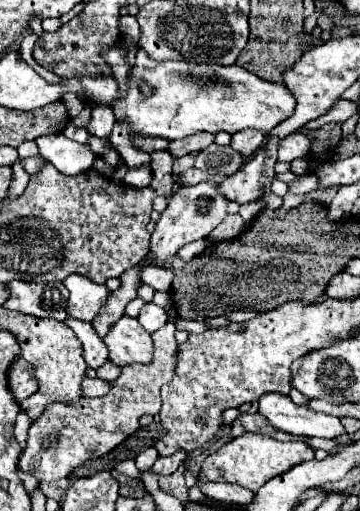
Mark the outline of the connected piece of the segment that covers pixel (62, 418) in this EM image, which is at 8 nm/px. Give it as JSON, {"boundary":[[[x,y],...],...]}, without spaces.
{"boundary":[[[167,322],[163,328],[151,334],[155,342],[155,356],[149,366],[131,364],[125,366],[121,376],[113,382],[113,388],[103,398],[81,398],[75,404],[49,404],[39,420],[29,428],[27,448],[19,458],[19,468],[27,474],[33,474],[37,480],[55,482],[67,478],[75,468],[87,460],[109,454],[117,448],[127,436],[139,430],[139,418],[143,414],[159,414],[161,410],[161,386],[169,384],[175,374],[175,324]]]}

